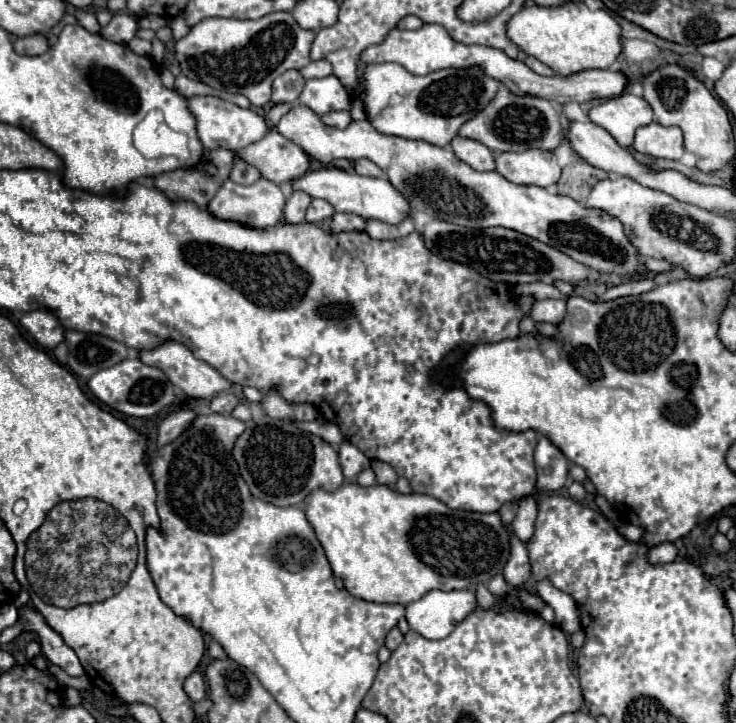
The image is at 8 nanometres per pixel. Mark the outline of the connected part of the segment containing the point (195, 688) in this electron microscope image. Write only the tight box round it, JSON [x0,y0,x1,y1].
[184,672,206,702]

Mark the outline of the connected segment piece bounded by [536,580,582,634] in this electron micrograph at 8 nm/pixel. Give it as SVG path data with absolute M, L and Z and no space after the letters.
M546 580L536 584L536 590L540 594L540 598L554 610L556 614L556 626L562 628L566 634L578 632L580 626L580 618L578 618L578 608L576 602L570 596L550 596L546 594L546 590L550 592L550 584Z

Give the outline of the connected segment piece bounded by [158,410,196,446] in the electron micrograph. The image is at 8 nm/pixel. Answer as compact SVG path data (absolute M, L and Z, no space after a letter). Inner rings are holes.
M178 410L178 412L168 414L158 426L158 444L164 446L164 444L170 444L172 440L176 440L182 434L182 430L186 430L190 426L194 416L196 416L196 412L192 412L192 410Z

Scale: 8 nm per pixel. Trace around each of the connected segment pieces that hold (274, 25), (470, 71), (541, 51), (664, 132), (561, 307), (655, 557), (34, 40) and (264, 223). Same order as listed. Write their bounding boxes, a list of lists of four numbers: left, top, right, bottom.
[[176,12,314,106],[364,64,500,146],[506,2,620,76],[632,122,684,160],[530,302,566,324],[648,542,678,564],[14,34,48,56],[208,180,284,228]]

